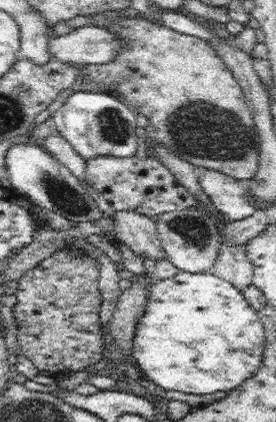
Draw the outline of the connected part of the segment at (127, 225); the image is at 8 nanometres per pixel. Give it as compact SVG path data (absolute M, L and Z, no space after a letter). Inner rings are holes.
M116 211L113 220L114 234L119 241L133 250L135 255L153 260L166 258L154 221L154 218L140 214L139 211Z

